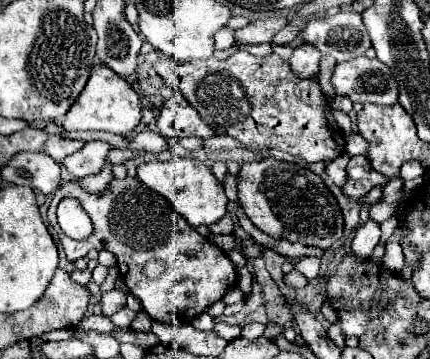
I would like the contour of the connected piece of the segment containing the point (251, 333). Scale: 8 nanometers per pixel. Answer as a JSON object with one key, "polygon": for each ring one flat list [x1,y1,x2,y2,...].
{"polygon":[[258,322,248,324,248,326,242,328,242,338,248,338,248,340,256,340,262,334,264,334,264,324,258,324]]}

